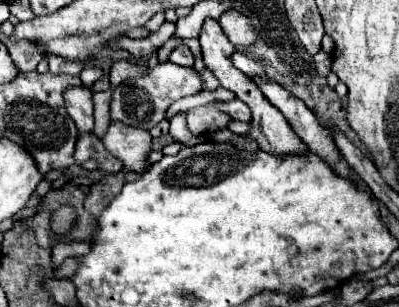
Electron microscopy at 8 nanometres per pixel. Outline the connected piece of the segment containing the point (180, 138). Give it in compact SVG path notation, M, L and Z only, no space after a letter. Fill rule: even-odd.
M178 112L170 120L170 136L180 145L189 147L205 141L204 137L195 136L189 131L186 123L186 114L184 112Z

